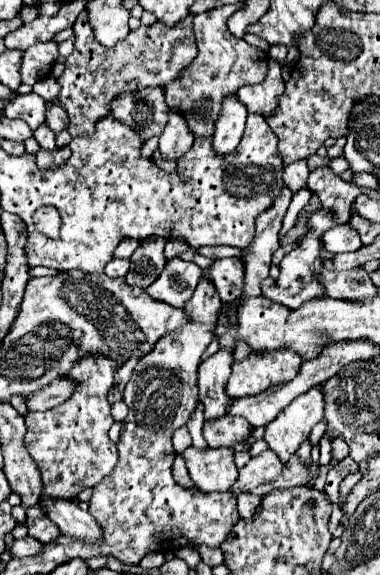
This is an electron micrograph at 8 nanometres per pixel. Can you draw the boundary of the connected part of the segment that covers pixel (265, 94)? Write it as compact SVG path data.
M269 59L267 81L259 85L247 85L239 91L239 101L247 107L247 113L255 113L261 117L271 117L279 107L279 97L285 91L285 83L281 77L281 67L277 61Z

